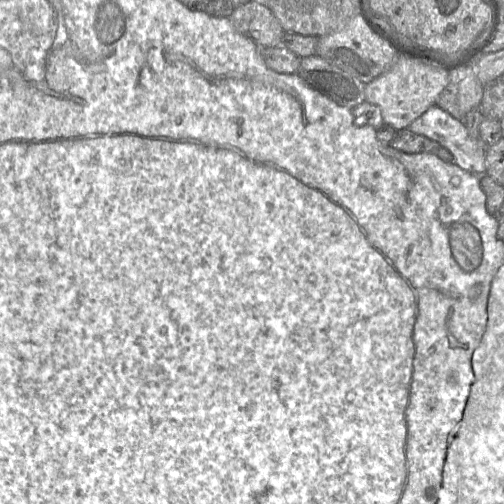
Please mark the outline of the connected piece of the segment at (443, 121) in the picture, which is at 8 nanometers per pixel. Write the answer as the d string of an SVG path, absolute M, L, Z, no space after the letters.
M434 105L408 127L415 134L425 136L447 148L454 157L454 164L471 174L482 176L486 173L486 147L481 139L470 136L465 124L448 112Z

